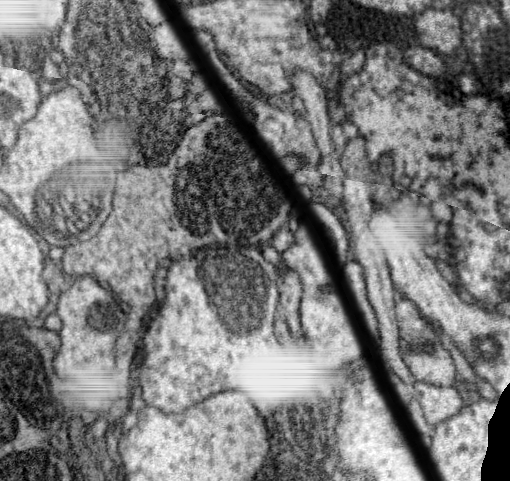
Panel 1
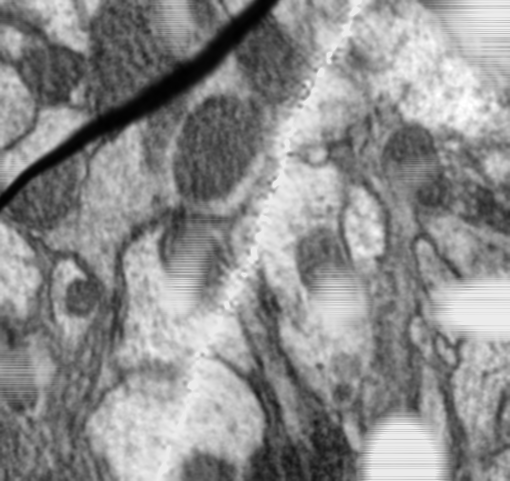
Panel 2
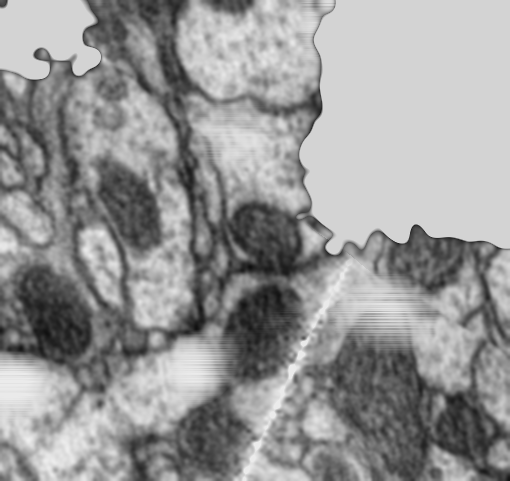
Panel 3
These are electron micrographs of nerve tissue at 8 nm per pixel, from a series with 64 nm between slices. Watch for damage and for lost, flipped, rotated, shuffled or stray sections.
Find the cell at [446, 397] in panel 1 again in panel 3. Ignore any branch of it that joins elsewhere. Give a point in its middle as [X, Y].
[10, 176]

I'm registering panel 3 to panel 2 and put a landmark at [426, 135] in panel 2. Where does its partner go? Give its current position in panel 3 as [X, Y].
[45, 352]

